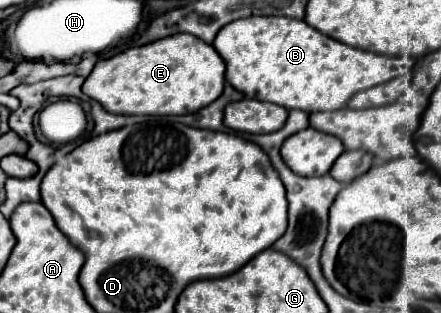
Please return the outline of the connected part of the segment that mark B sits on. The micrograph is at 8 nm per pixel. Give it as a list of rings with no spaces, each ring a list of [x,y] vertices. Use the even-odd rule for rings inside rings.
[[[250,16],[226,24],[216,40],[212,42],[216,52],[226,62],[226,82],[242,92],[246,98],[258,98],[262,102],[272,102],[284,106],[286,110],[304,110],[304,112],[328,112],[340,110],[348,100],[362,90],[390,82],[396,76],[408,74],[412,68],[412,58],[408,56],[384,56],[358,48],[350,48],[330,36],[320,34],[316,28],[308,26],[304,20],[294,20],[286,16]]]

